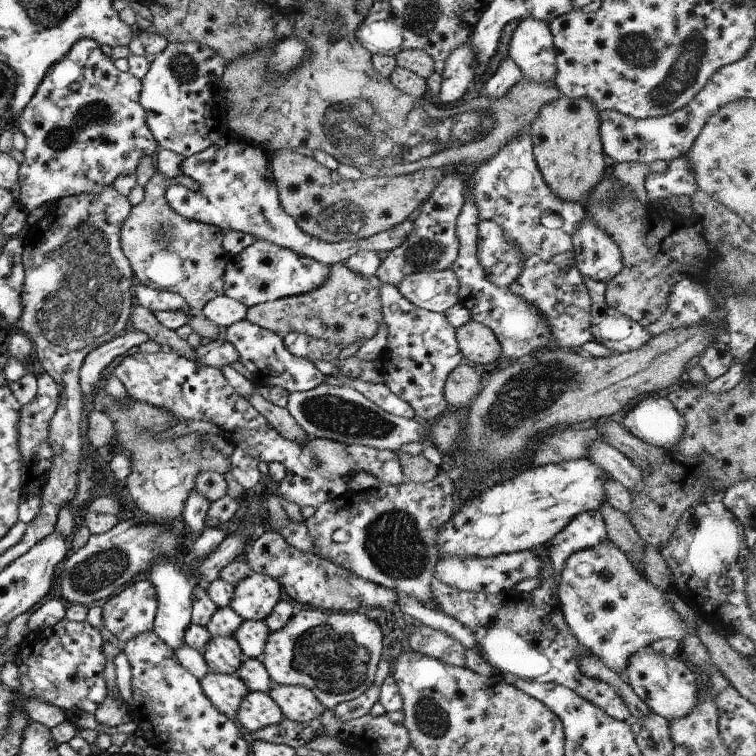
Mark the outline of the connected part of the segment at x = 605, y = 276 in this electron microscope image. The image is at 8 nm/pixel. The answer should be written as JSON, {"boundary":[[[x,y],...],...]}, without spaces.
{"boundary":[[[587,217],[571,237],[574,268],[583,278],[607,283],[621,270],[621,254],[615,242]]]}

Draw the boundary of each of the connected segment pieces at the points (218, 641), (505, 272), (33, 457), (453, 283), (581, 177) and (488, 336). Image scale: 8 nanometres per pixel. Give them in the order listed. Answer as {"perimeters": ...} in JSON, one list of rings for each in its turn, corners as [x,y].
{"perimeters":[[[[232,636],[209,638],[205,650],[200,654],[207,668],[217,674],[233,674],[245,657],[241,654],[238,642]]],[[[495,222],[477,224],[477,260],[483,266],[487,280],[505,288],[521,272],[521,254],[507,242],[503,230]]],[[[40,372],[37,375],[36,385],[35,398],[29,400],[27,404],[20,405],[17,418],[17,454],[21,454],[21,497],[29,496],[29,494],[40,496],[40,490],[48,481],[49,470],[51,470],[51,458],[53,458],[47,435],[49,432],[49,421],[55,414],[59,388],[53,382],[53,378],[49,378],[49,374],[45,374],[45,372]]],[[[452,270],[416,272],[399,282],[399,294],[415,306],[441,314],[458,302],[457,278]]],[[[562,96],[541,106],[529,127],[533,158],[545,186],[563,202],[583,205],[589,192],[609,170],[599,142],[598,110],[587,98]]],[[[469,320],[455,329],[457,348],[463,361],[486,365],[501,356],[501,346],[489,328]]]]}

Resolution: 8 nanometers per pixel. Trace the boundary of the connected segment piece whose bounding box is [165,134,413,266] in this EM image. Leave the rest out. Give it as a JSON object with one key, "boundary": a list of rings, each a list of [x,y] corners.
{"boundary":[[[236,134],[228,135],[222,143],[213,143],[197,154],[192,154],[181,162],[181,175],[188,176],[197,182],[197,190],[192,191],[181,184],[173,184],[165,190],[165,201],[167,205],[179,216],[207,224],[207,226],[216,226],[223,232],[233,230],[233,232],[249,234],[254,240],[271,242],[279,248],[292,250],[299,256],[311,258],[325,266],[331,266],[345,261],[349,256],[356,252],[375,252],[375,254],[384,256],[386,252],[397,248],[399,244],[407,238],[407,234],[413,230],[412,217],[396,224],[389,230],[373,234],[369,238],[345,240],[338,243],[327,243],[305,234],[300,228],[297,228],[293,218],[291,218],[279,204],[278,192],[275,188],[275,182],[272,180],[272,172],[268,163],[268,152],[261,145],[246,141]]]}

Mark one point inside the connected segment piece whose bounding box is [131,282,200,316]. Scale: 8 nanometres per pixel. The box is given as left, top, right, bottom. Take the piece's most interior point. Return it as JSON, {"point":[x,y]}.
{"point":[152,299]}

